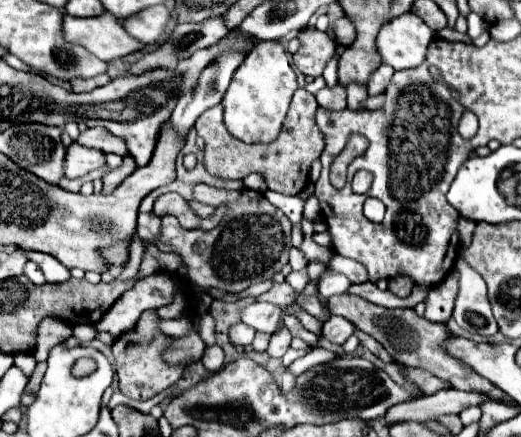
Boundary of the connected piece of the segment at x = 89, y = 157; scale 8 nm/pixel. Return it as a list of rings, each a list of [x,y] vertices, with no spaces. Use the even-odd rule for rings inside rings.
[[[72,143],[66,151],[66,163],[64,163],[64,175],[68,179],[82,177],[98,167],[106,167],[104,153],[98,149],[88,149],[78,143]]]

